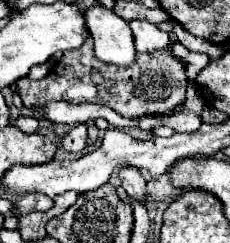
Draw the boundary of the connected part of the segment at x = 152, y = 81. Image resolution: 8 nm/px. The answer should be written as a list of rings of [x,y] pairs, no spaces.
[[[88,36],[80,48],[64,52],[62,60],[50,70],[48,76],[40,80],[32,78],[18,80],[16,88],[20,92],[22,104],[30,110],[44,106],[52,100],[66,100],[70,104],[96,102],[110,106],[120,116],[140,118],[140,116],[156,116],[160,112],[178,108],[186,98],[188,78],[178,58],[172,54],[172,44],[160,52],[138,54],[132,66],[116,66],[96,60],[94,44],[92,38]]]

